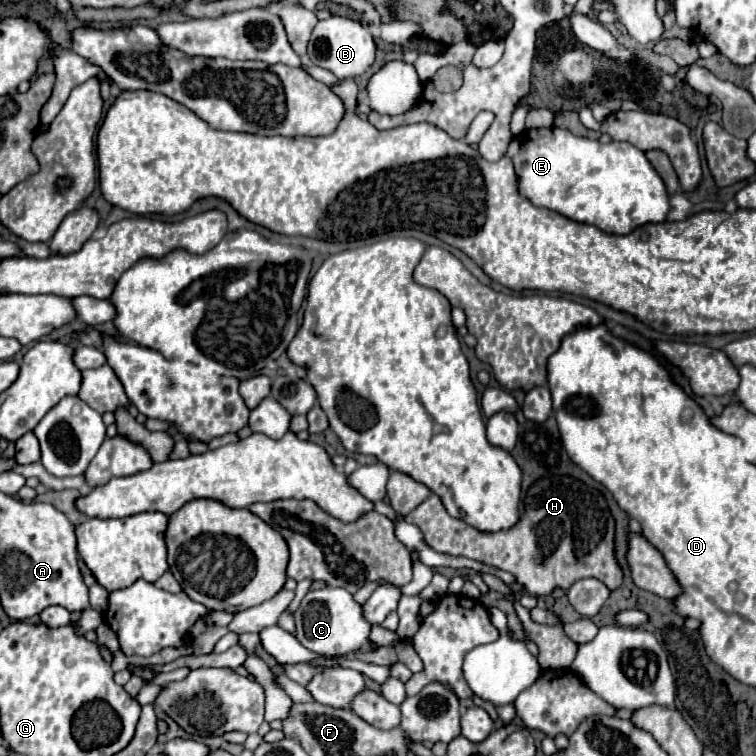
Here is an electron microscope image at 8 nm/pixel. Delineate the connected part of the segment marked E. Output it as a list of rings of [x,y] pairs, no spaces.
[[[537,128],[525,130],[515,136],[507,148],[507,156],[513,160],[517,174],[517,190],[531,204],[559,212],[561,216],[597,226],[607,234],[629,234],[635,228],[649,222],[663,222],[669,212],[669,196],[663,180],[653,170],[645,154],[629,142],[609,142],[601,144],[599,140],[589,140],[571,134],[563,128]]]

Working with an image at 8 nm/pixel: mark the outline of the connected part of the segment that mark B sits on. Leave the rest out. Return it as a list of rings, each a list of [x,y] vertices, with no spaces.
[[[331,16],[327,20],[317,22],[313,28],[307,54],[315,66],[321,66],[329,72],[333,72],[337,78],[355,78],[367,72],[375,62],[375,40],[369,30],[369,26],[363,26],[359,20]]]

